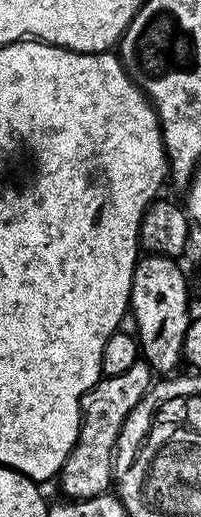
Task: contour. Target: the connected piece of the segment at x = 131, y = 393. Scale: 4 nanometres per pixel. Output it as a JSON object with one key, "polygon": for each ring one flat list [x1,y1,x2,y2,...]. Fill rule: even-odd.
{"polygon":[[137,362,126,374,104,376,80,399,80,433,60,468,58,483,69,500,85,500,105,495,114,484,116,439,134,406,154,383,154,373,147,364]]}

